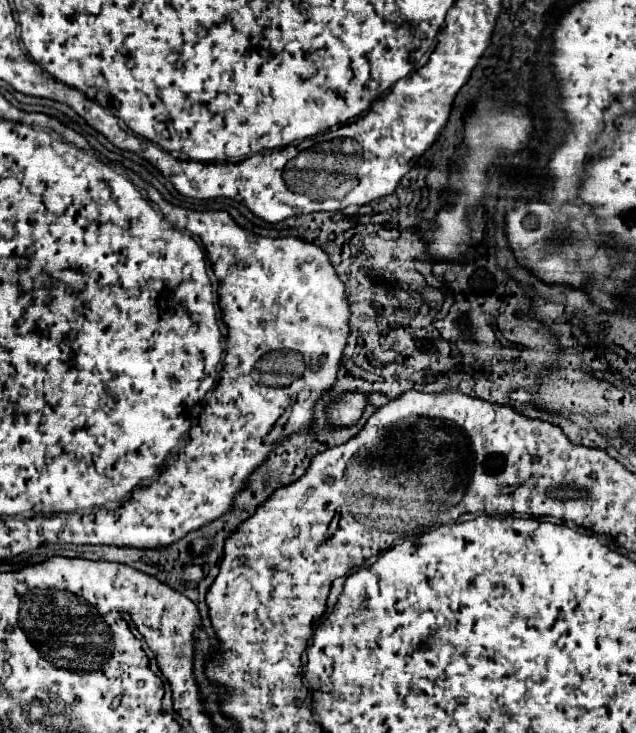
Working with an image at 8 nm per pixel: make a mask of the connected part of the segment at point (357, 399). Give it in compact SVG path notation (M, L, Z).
M350 392L342 396L340 402L328 408L328 420L334 426L350 426L362 416L364 406L366 406L366 396L358 392Z

